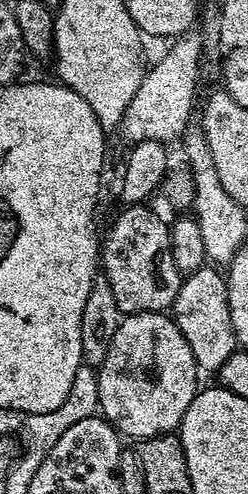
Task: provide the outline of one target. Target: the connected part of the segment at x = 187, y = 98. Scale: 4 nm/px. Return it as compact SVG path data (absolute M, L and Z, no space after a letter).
M188 61L162 62L149 65L144 72L142 84L138 84L138 92L134 92L134 100L130 100L130 108L126 108L126 116L122 123L122 131L129 138L129 143L140 141L158 141L171 144L179 139L190 126L194 118L192 105L196 102L196 85L200 82L200 67Z

